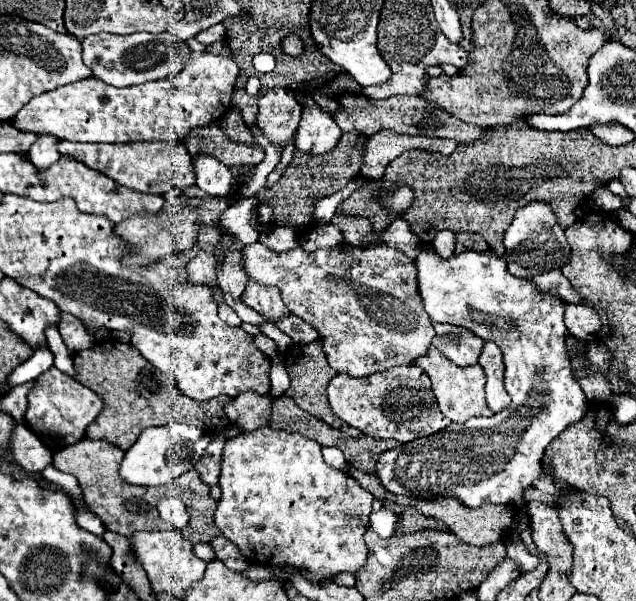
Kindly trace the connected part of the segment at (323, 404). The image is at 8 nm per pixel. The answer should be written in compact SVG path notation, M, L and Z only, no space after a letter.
M314 340L310 344L298 344L298 346L292 346L290 350L284 352L284 364L286 364L286 370L288 370L288 376L290 376L290 388L286 390L288 396L294 398L294 402L306 410L308 414L324 420L328 426L332 428L338 428L350 436L362 436L362 432L358 428L352 428L348 426L346 422L342 422L340 418L336 418L336 414L332 414L332 408L328 404L328 398L326 398L326 386L330 382L330 378L336 374L330 366L328 366L328 360L326 360L326 354L322 350L322 342L320 340Z

